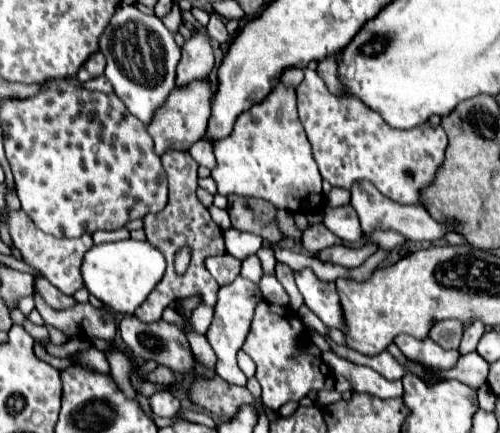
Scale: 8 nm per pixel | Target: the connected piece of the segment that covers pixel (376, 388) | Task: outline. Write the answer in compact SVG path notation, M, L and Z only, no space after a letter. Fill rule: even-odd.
M323 352L321 358L335 374L343 374L347 380L351 380L355 392L367 392L367 394L373 394L379 398L403 396L401 380L387 380L379 372L375 372L367 366L353 364L349 360L337 356L335 352Z

